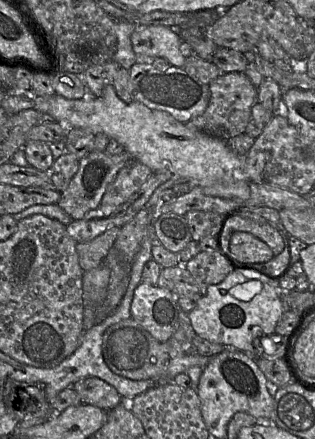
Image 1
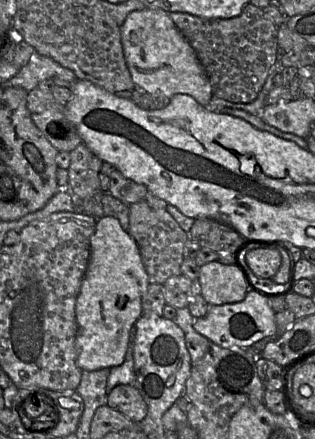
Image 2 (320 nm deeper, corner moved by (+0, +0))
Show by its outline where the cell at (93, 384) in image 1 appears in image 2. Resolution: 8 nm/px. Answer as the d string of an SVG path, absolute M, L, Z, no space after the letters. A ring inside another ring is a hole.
M118 385L107 393L106 405L135 423L142 423L147 405L134 385Z

